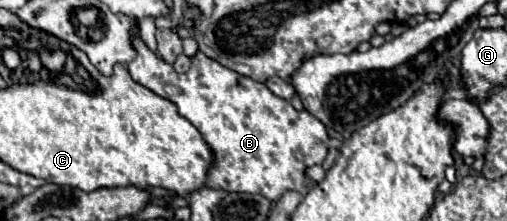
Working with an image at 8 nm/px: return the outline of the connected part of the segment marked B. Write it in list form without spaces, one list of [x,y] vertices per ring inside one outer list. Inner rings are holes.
[[[136,24],[130,34],[136,58],[128,64],[128,72],[134,82],[174,102],[180,116],[198,128],[216,154],[208,172],[208,188],[262,194],[272,202],[282,198],[286,190],[300,194],[310,190],[312,180],[306,176],[306,168],[324,162],[330,142],[326,126],[320,120],[306,110],[294,110],[288,100],[274,96],[266,84],[232,72],[202,52],[192,58],[188,74],[178,74],[144,44]]]

